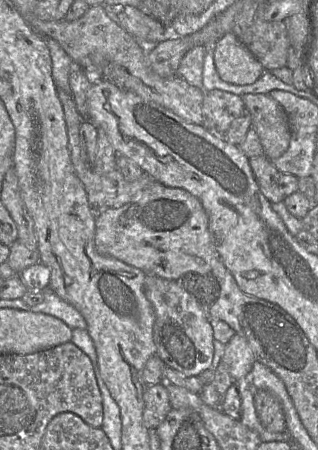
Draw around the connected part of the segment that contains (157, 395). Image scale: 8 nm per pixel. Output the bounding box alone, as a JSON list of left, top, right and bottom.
[143,382,172,430]

